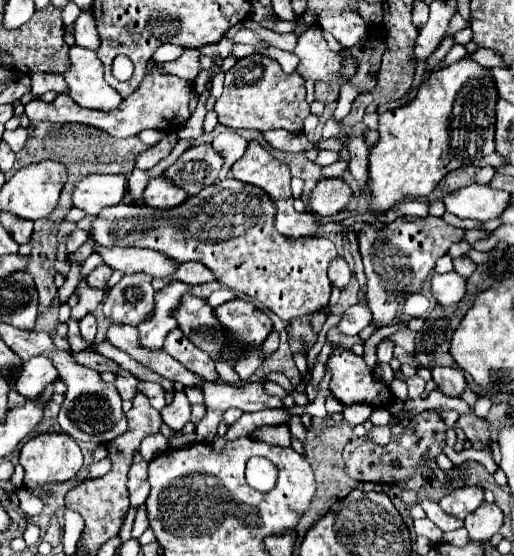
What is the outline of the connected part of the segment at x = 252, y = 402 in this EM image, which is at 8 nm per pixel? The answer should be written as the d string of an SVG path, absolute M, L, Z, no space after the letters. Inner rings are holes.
M246 381L240 385L230 383L204 383L204 401L206 415L196 425L198 441L210 443L216 437L216 427L222 419L222 413L230 407L238 407L242 411L262 411L262 409L282 409L282 401L274 395L268 395L262 381Z

